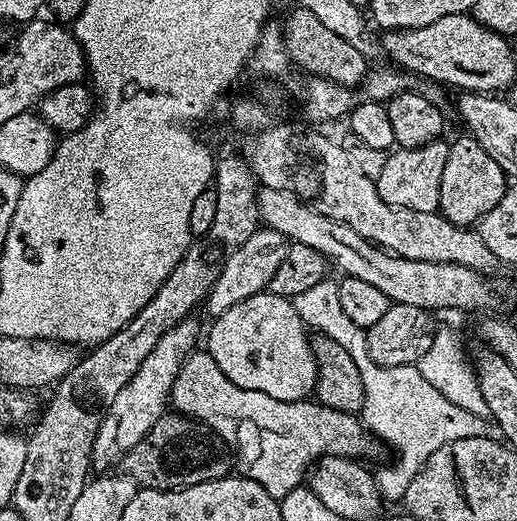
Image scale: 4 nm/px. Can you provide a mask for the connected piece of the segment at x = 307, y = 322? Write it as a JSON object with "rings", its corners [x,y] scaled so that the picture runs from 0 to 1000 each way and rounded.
{"rings":[[[627,537],[605,545],[605,553],[582,560],[582,568],[567,578],[588,626],[609,641],[627,641],[644,653],[644,660],[660,660],[660,668],[683,683],[683,699],[691,699],[691,714],[706,745],[700,793],[710,795],[708,823],[727,843],[743,841],[764,862],[764,889],[729,910],[733,946],[747,962],[750,956],[770,965],[779,958],[791,921],[807,914],[822,883],[830,883],[845,860],[876,845],[948,841],[959,831],[961,820],[948,800],[915,798],[915,791],[899,791],[899,783],[884,783],[884,775],[861,768],[861,760],[853,760],[853,752],[845,752],[845,745],[814,722],[809,701],[739,702],[723,695],[710,674],[708,633],[683,622],[683,614],[675,614],[660,593],[654,539]]]}

